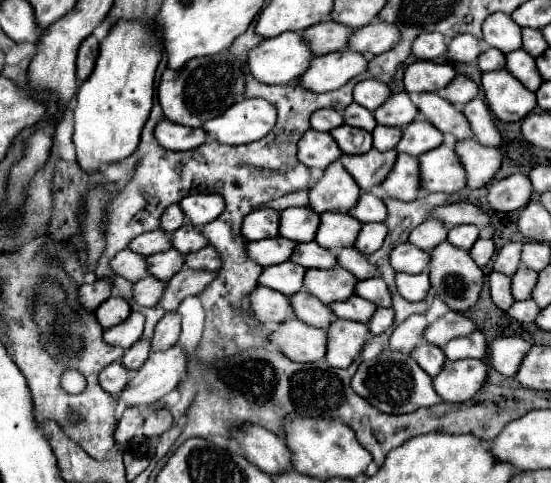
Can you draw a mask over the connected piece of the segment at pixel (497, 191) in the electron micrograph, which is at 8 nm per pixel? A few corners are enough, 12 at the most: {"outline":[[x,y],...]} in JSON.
{"outline":[[513,174],[493,182],[487,200],[497,212],[527,206],[529,176]]}

